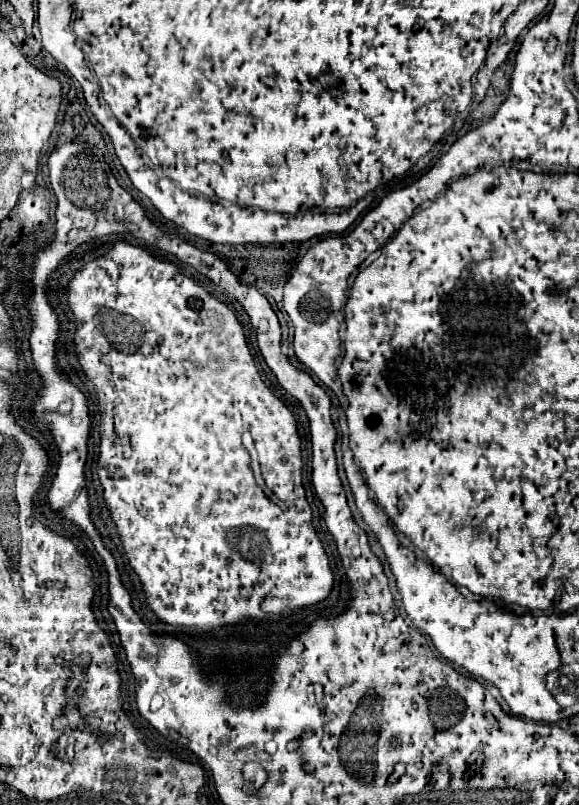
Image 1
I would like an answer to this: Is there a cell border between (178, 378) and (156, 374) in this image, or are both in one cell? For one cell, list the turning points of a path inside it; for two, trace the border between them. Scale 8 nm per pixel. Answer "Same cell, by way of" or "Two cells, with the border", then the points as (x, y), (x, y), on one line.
Same cell, by way of (179, 383), (156, 389)

